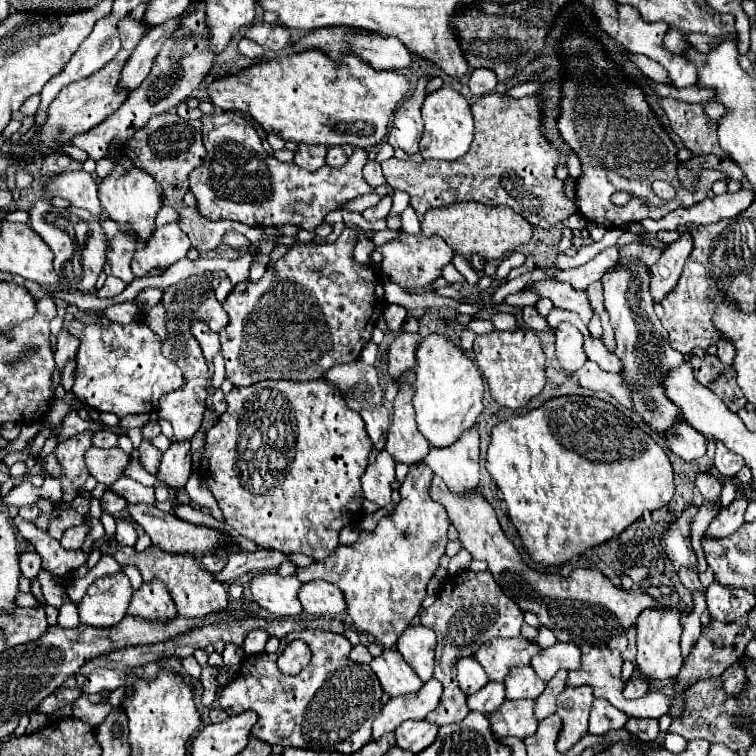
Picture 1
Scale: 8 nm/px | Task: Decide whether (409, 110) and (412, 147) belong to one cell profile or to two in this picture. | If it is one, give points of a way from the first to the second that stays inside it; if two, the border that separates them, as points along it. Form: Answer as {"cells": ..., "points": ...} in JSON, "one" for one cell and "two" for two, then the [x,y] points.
{"cells":"one","points":[[407,127]]}

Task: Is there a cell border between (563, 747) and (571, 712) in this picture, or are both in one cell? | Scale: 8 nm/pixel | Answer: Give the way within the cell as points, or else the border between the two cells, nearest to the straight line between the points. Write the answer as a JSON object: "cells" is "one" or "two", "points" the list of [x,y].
{"cells":"one","points":[[569,730]]}

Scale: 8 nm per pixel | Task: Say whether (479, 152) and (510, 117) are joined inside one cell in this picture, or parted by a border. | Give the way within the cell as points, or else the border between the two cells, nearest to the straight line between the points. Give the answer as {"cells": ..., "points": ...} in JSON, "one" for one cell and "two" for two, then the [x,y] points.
{"cells":"one","points":[[495,132]]}

